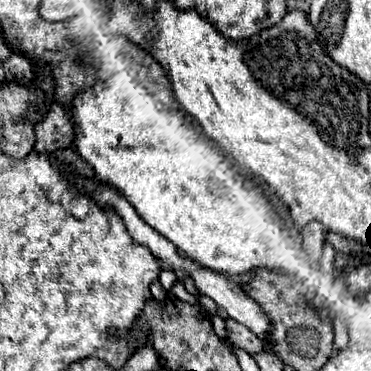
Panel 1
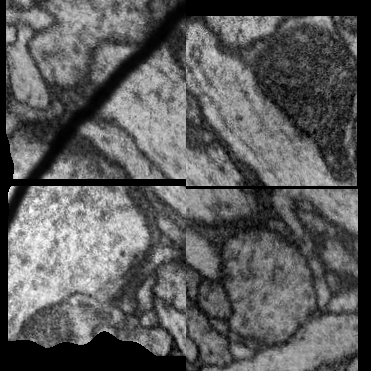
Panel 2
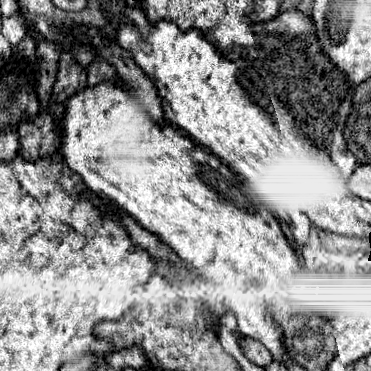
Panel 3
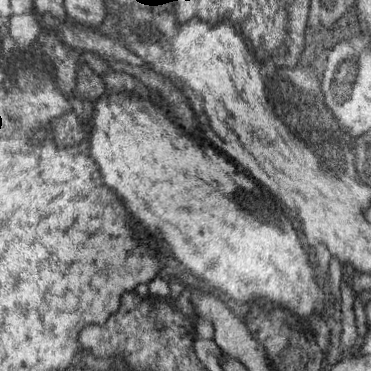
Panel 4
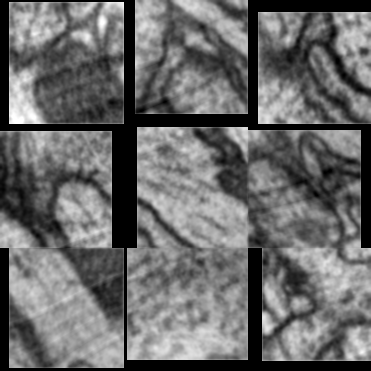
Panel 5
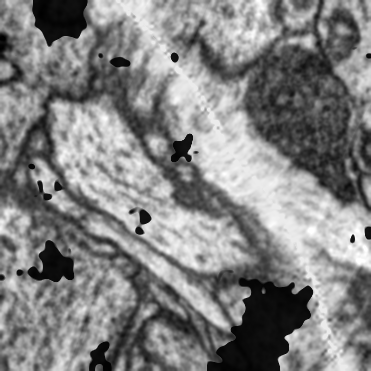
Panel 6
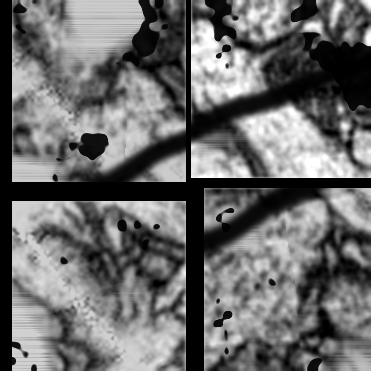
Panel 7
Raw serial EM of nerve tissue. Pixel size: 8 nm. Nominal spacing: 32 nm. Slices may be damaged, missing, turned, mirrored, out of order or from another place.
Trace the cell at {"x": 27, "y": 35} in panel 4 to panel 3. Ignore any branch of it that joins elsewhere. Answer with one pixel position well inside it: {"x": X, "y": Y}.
{"x": 14, "y": 28}

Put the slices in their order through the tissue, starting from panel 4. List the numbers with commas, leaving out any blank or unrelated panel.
4, 3, 1, 7, 5, 6, 2

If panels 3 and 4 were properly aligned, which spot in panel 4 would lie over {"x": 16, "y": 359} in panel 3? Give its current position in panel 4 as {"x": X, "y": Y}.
{"x": 9, "y": 364}

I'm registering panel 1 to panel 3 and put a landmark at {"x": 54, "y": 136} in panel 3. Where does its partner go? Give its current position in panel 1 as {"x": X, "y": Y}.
{"x": 70, "y": 130}

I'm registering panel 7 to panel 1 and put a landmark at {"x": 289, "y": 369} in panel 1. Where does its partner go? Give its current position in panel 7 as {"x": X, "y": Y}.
{"x": 94, "y": 352}

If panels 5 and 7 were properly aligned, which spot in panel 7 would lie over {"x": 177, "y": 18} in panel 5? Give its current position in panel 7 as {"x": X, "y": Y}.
{"x": 335, "y": 226}

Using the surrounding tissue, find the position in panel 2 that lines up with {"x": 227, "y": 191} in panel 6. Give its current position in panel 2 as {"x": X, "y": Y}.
{"x": 229, "y": 140}

